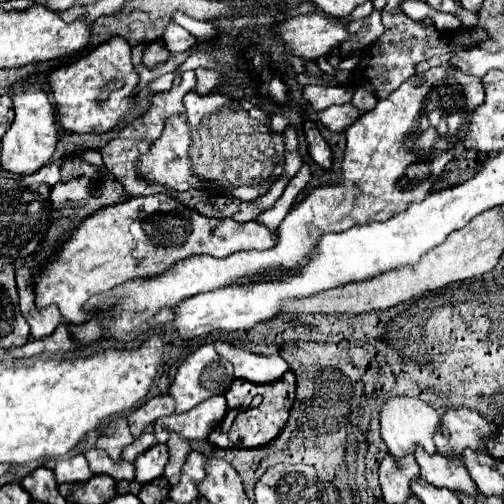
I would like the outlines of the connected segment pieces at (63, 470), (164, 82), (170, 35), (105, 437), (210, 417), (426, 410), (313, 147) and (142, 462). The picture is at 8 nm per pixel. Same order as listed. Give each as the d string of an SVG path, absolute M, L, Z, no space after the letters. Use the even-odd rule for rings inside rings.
M77 454L73 458L65 458L65 460L47 460L45 466L55 472L57 484L83 482L83 480L89 480L93 476L83 454Z
M177 70L175 72L165 74L165 76L155 78L155 80L151 82L151 92L163 92L163 90L171 88L171 86L173 86L173 81L176 74Z
M169 22L165 26L165 32L163 32L163 42L167 44L167 48L171 52L185 52L185 50L191 48L195 38L185 28L177 26L175 22Z
M113 418L113 420L105 426L101 438L97 440L97 448L99 448L99 450L105 450L105 452L111 456L111 460L119 462L123 448L129 446L131 442L133 442L133 436L131 436L131 432L129 432L127 420L125 420L125 418Z
M213 396L185 414L171 414L159 418L155 422L155 438L157 442L167 442L171 432L175 432L185 440L207 440L215 424L219 424L225 414L225 396Z
M391 398L383 410L381 410L381 438L385 440L389 454L395 456L395 460L413 454L417 446L421 446L425 452L435 454L437 446L433 442L433 434L439 430L439 412L433 410L429 404L417 400L417 398Z
M305 120L303 130L305 130L305 138L307 138L307 148L309 148L311 160L313 160L317 166L321 166L323 170L331 172L331 162L333 162L331 146L323 140L321 132L317 130L317 126L315 126L311 120Z
M155 444L151 450L147 450L145 454L141 454L135 460L135 468L137 468L135 480L141 482L141 484L147 484L147 482L163 476L167 460L169 460L167 446L165 444Z

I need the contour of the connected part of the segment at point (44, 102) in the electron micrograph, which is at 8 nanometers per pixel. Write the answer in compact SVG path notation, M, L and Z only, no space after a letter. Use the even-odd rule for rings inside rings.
M17 84L13 94L13 110L15 120L1 142L1 164L5 170L15 174L33 174L51 158L57 144L55 106L49 92L45 92L41 84Z

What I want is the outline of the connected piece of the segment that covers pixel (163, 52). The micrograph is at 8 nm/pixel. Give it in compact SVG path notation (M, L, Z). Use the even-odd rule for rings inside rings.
M151 42L145 50L143 62L147 66L153 66L153 64L159 64L159 62L165 62L165 58L167 58L167 48L161 42Z

